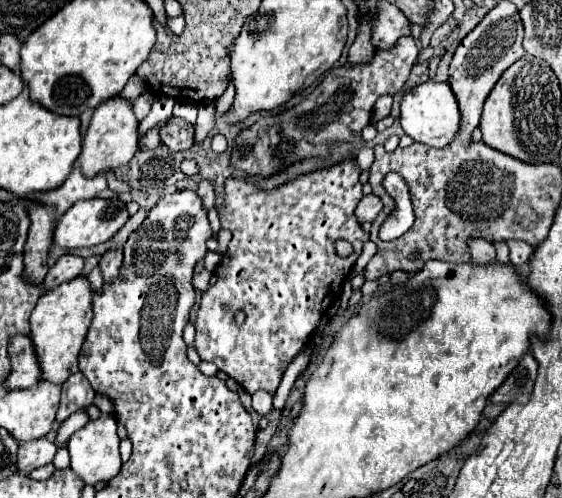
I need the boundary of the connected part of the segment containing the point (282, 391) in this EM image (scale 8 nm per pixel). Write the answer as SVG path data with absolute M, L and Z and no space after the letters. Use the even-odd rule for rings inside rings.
M310 348L302 350L302 354L298 354L296 360L288 366L288 370L286 370L286 374L284 374L284 378L282 378L280 386L278 386L278 392L276 392L276 396L274 396L274 404L272 404L274 410L282 410L282 408L284 408L284 404L286 404L286 400L288 400L288 394L290 394L290 390L292 390L292 386L294 386L298 374L300 374L302 368L308 364L308 358L310 358Z

